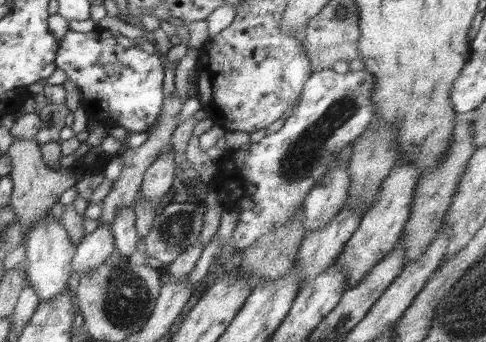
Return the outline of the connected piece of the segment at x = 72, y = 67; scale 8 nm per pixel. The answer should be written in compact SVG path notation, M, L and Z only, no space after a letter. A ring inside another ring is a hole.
M96 27L93 31L82 33L69 31L59 42L56 51L55 66L64 70L67 79L74 82L82 91L82 108L89 120L96 120L107 128L122 126L130 132L148 132L154 126L157 116L161 113L165 99L163 93L163 76L165 69L161 61L159 48L147 40L130 40L118 33Z

